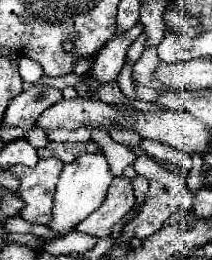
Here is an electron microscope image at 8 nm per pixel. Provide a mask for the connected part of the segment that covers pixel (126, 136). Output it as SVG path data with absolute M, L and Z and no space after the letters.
M112 125L112 127L108 127L108 133L110 133L110 137L112 137L114 141L126 145L126 147L136 155L136 161L134 161L134 169L136 169L136 173L138 173L138 175L144 175L144 177L150 181L150 191L148 191L148 195L146 195L146 201L144 201L140 213L136 215L136 219L134 219L130 225L124 227L122 237L120 237L116 243L128 243L130 237L146 239L146 237L154 235L156 231L160 231L160 227L164 225L164 221L166 221L170 215L178 213L180 209L190 209L190 205L192 205L192 201L190 201L192 193L190 193L190 189L188 189L188 185L186 185L186 177L174 173L174 171L172 171L170 167L166 167L164 163L152 159L152 157L140 147L142 137L140 137L138 133L134 133L134 131L130 131L130 129L126 131L126 129L120 127L120 125Z

